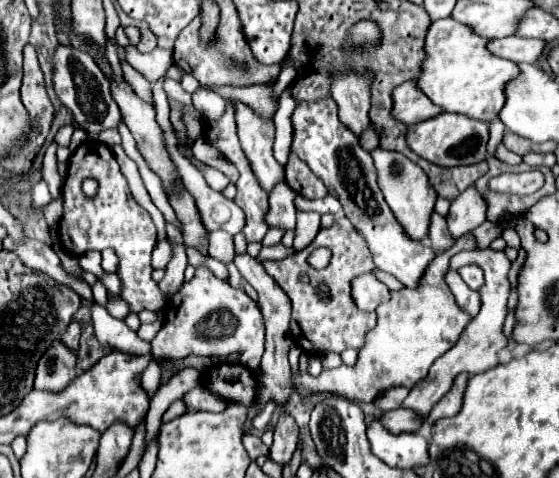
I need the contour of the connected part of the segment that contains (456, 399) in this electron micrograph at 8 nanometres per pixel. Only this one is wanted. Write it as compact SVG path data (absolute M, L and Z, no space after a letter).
M462 372L456 376L452 388L446 392L446 396L430 410L426 422L428 424L434 424L436 420L440 418L450 418L450 416L456 416L460 406L462 406L462 394L464 394L464 388L466 388L466 382L468 382L468 374Z

